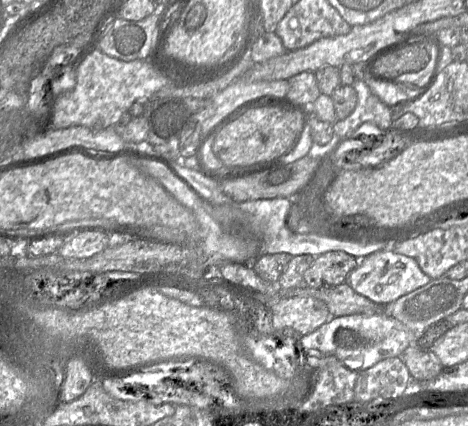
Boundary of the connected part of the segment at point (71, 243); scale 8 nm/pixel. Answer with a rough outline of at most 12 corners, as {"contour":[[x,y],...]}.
{"contour":[[86,231],[66,238],[58,254],[90,258],[109,246],[110,237]]}

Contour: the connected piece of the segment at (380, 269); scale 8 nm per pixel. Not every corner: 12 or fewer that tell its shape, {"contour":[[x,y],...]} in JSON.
{"contour":[[394,251],[355,258],[345,282],[378,304],[432,280]]}

